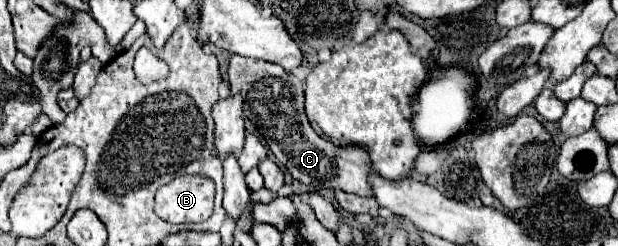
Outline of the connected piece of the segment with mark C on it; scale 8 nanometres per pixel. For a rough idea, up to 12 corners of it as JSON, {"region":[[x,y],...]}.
{"region":[[233,54],[245,100],[277,162],[323,190],[373,196],[369,154],[311,128],[303,82]]}

